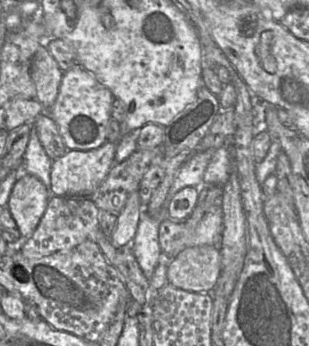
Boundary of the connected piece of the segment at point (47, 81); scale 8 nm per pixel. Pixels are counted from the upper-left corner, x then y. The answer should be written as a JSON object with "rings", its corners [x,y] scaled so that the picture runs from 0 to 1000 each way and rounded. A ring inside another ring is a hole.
{"rings":[[[129,130],[104,168],[97,217],[123,292],[159,315],[184,283],[204,205],[142,133]]]}

